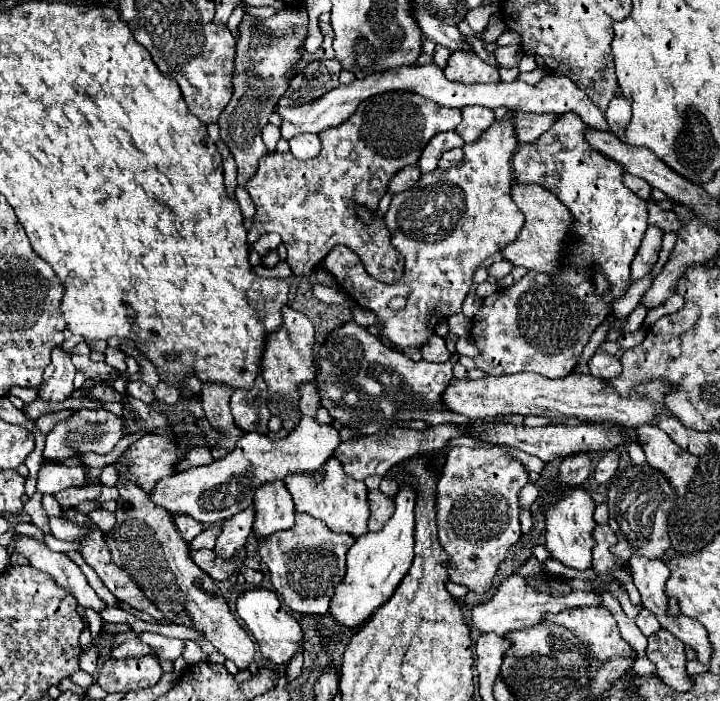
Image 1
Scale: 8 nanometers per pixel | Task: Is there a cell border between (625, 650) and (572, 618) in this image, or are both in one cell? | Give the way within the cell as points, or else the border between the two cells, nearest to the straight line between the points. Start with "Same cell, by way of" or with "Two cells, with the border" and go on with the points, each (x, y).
Same cell, by way of (617, 646)

